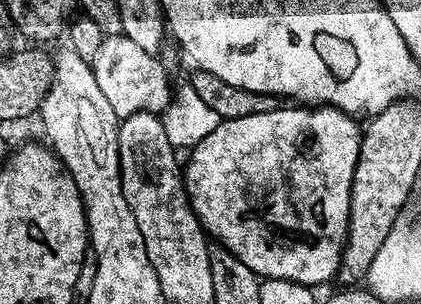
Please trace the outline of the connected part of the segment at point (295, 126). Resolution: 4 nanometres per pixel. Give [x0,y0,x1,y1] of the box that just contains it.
[182,106,362,288]

